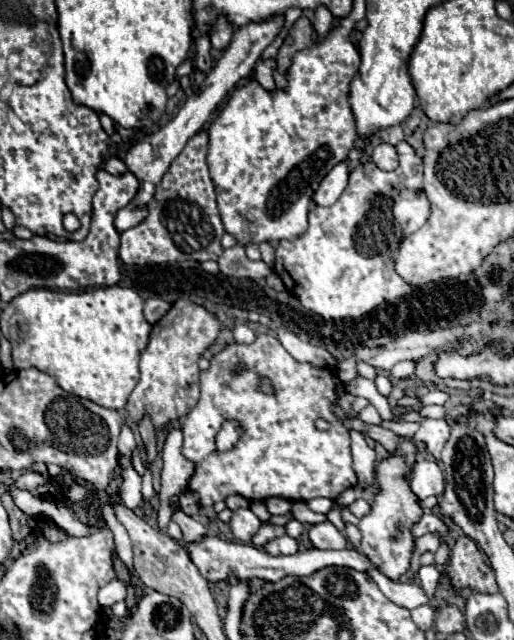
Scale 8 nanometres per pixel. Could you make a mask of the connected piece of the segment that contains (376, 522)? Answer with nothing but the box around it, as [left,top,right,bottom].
[357,440,423,580]

